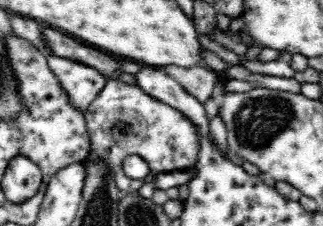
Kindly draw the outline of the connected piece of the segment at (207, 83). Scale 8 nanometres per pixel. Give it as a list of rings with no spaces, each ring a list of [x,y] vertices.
[[[167,65],[164,68],[165,73],[173,77],[187,92],[193,93],[201,103],[211,97],[213,85],[220,77],[220,74],[205,65],[192,67]]]

